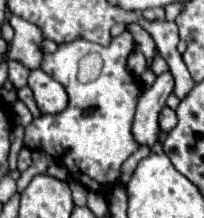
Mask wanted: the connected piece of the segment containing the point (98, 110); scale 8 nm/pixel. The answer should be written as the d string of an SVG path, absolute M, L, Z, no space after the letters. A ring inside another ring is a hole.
M123 32L111 40L109 46L101 46L83 38L59 44L53 54L47 54L41 62L41 70L65 86L69 94L69 106L55 116L35 118L25 128L25 146L31 150L43 150L61 162L69 174L81 182L87 190L109 196L119 184L121 164L139 148L131 136L133 114L137 98L141 94L135 78L127 72L127 56L135 50L131 32ZM91 52L101 54L101 76L93 82L81 84L77 80L79 60Z

